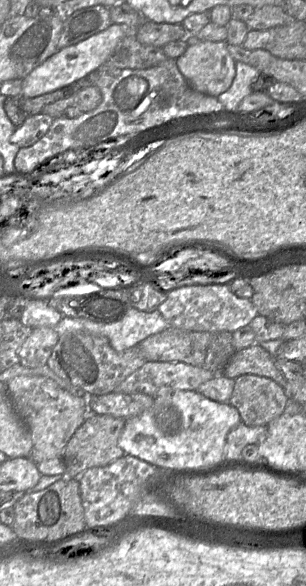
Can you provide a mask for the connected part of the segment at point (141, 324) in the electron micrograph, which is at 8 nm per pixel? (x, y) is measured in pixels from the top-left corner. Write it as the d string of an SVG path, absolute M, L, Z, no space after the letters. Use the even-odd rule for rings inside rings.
M132 307L121 320L112 323L62 316L54 330L59 336L70 331L87 331L101 335L109 340L114 350L123 352L168 327L168 322L158 309L144 312Z

